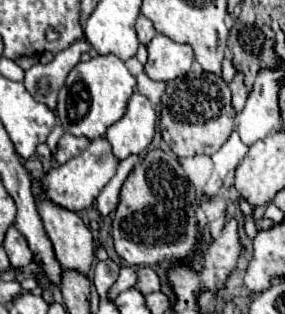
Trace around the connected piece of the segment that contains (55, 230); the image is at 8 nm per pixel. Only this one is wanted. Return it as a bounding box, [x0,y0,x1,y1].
[38,201,94,277]

